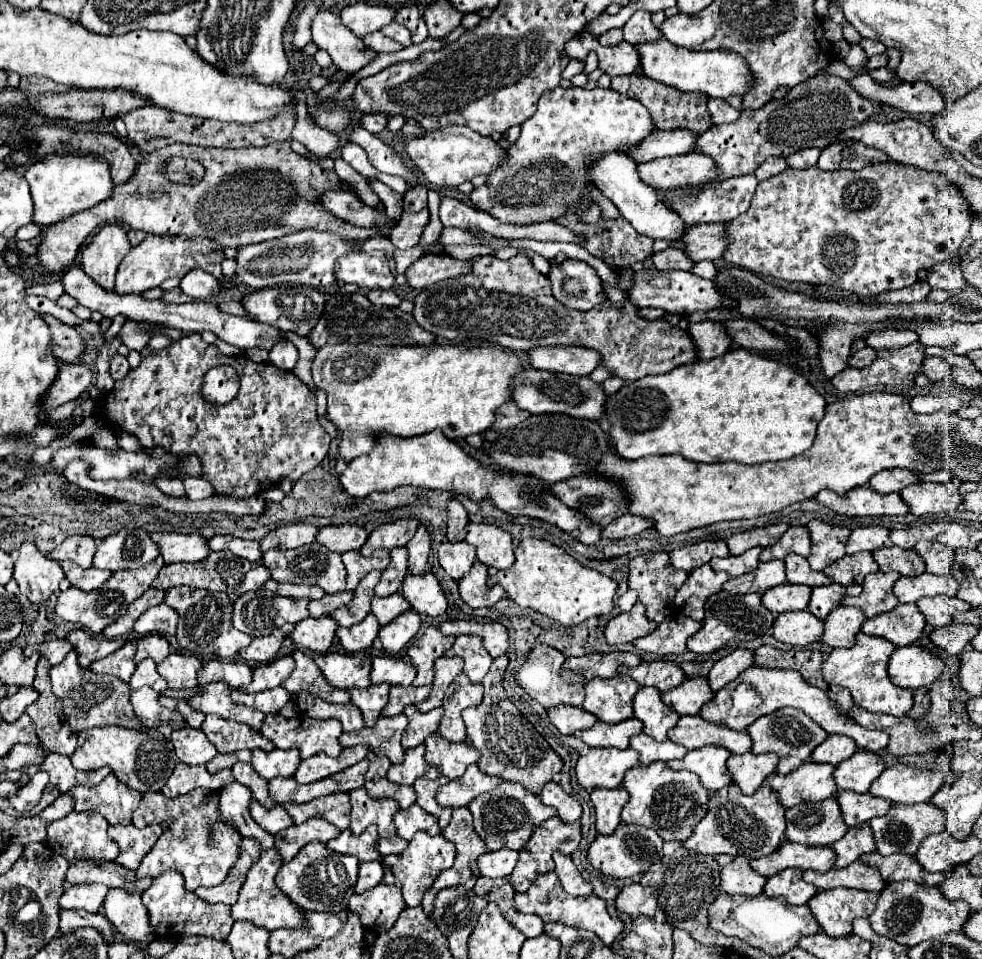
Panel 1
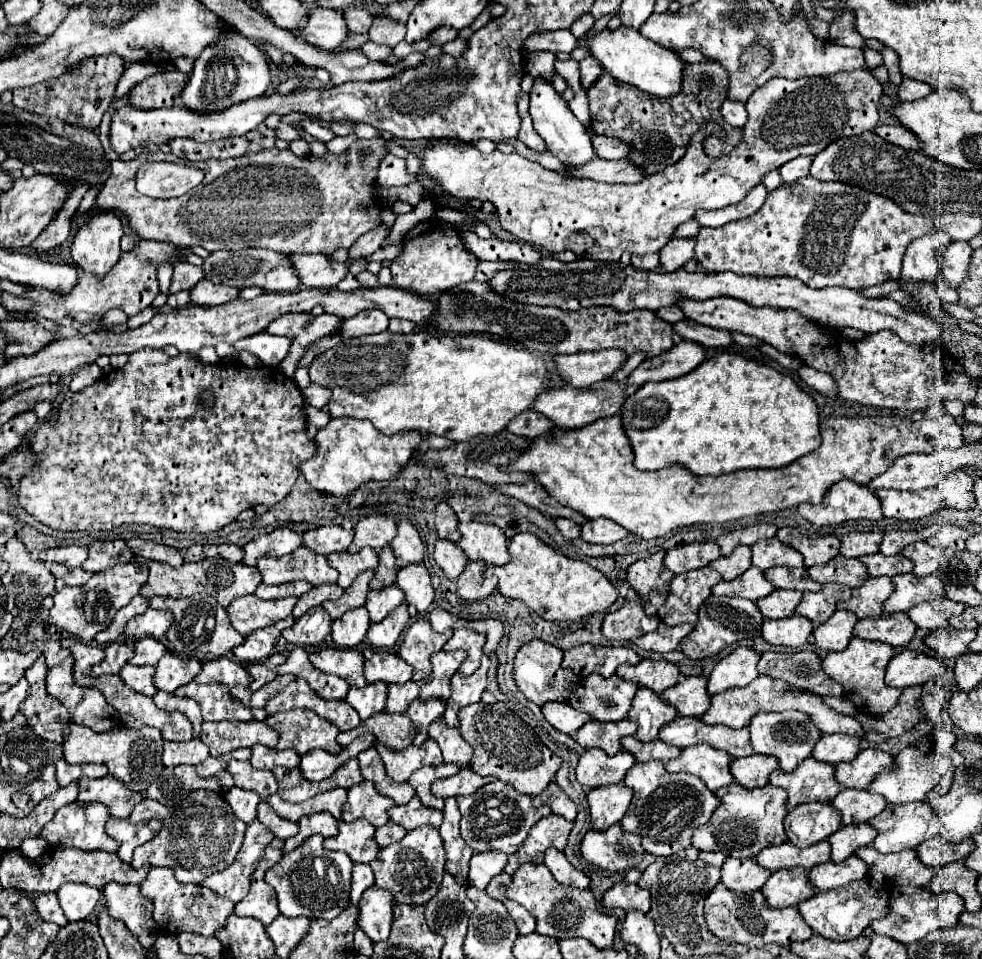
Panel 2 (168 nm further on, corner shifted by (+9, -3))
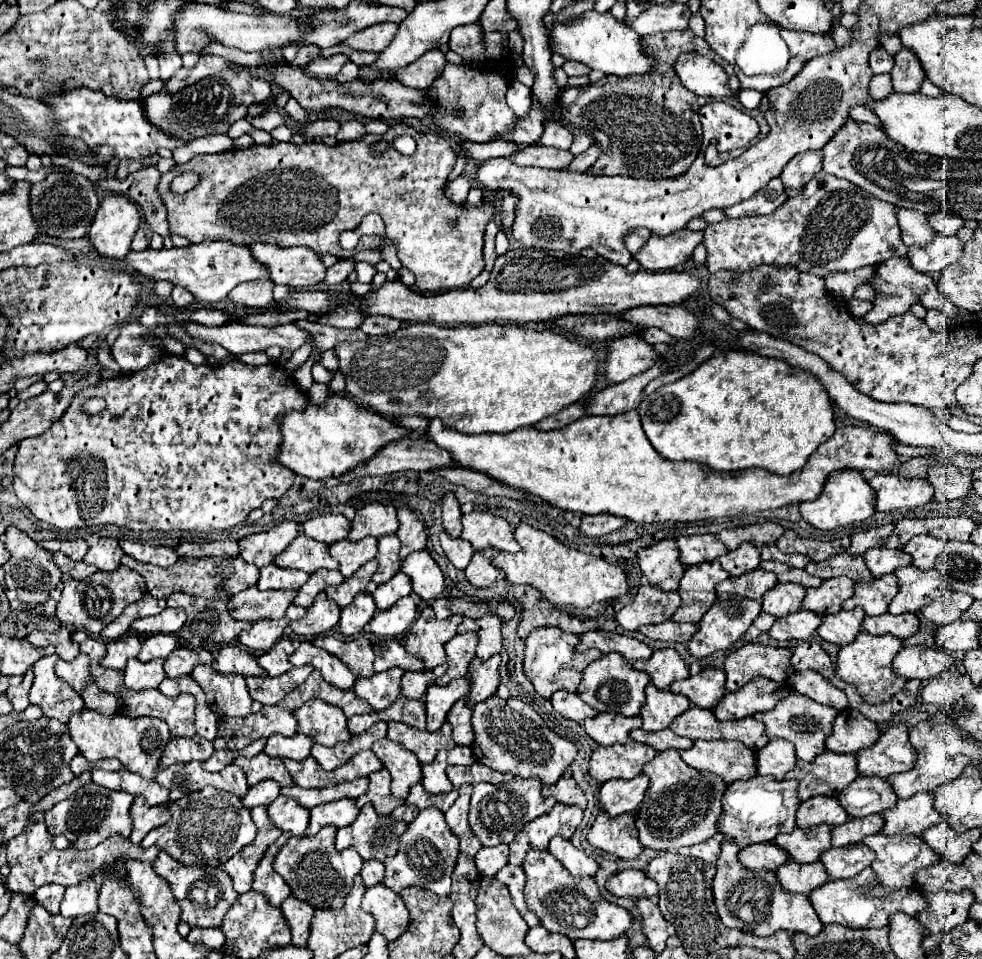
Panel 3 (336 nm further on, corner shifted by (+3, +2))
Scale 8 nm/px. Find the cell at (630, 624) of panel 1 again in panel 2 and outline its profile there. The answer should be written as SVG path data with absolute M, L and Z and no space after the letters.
M634 593L624 607L620 607L614 613L608 613L602 623L602 633L610 641L630 641L632 637L646 635L654 629L658 629L660 617L650 617L644 613L640 595Z

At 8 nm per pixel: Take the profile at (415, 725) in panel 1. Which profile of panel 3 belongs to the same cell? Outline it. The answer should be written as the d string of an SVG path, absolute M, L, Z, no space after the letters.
M452 680L446 686L432 684L424 696L426 702L426 716L428 716L428 732L440 730L440 726L446 722L446 714L452 708L452 704L468 694L468 680Z

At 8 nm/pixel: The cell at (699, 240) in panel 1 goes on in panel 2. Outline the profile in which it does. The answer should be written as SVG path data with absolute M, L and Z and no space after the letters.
M688 237L688 239L672 239L658 255L660 255L660 267L664 271L676 271L680 269L688 259L694 257L694 245L696 245L696 237Z

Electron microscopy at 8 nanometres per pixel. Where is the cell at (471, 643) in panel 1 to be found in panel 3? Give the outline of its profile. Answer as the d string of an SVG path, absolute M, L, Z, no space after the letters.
M484 616L478 620L464 618L458 626L458 634L476 632L478 634L478 648L476 656L480 660L488 660L494 654L500 654L502 650L502 634L500 634L500 618L498 616Z

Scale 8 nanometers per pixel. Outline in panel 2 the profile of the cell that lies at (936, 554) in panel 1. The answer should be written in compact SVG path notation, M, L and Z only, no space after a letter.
M918 541L902 549L902 555L908 557L914 563L914 575L926 577L936 573L940 561L942 561L942 549L930 545L928 541Z

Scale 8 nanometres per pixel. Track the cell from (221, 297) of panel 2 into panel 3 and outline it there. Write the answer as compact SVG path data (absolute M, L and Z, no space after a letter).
M272 280L244 282L244 284L238 284L228 294L228 298L234 304L246 306L246 308L260 308L260 310L264 310L264 308L268 308L274 302L274 298L272 298L272 286L274 286Z

